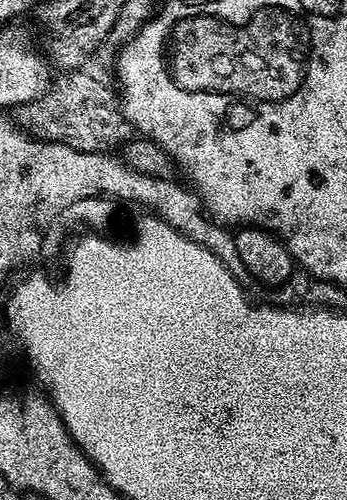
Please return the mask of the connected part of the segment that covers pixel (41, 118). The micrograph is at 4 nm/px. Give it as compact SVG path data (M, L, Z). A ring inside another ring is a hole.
M74 69L62 80L51 82L49 89L38 99L31 103L24 103L16 111L16 122L25 134L35 139L47 139L53 143L63 143L72 149L81 151L102 151L103 149L118 149L131 138L132 128L125 117L122 116L122 108L119 100L97 79L89 75L86 69Z

